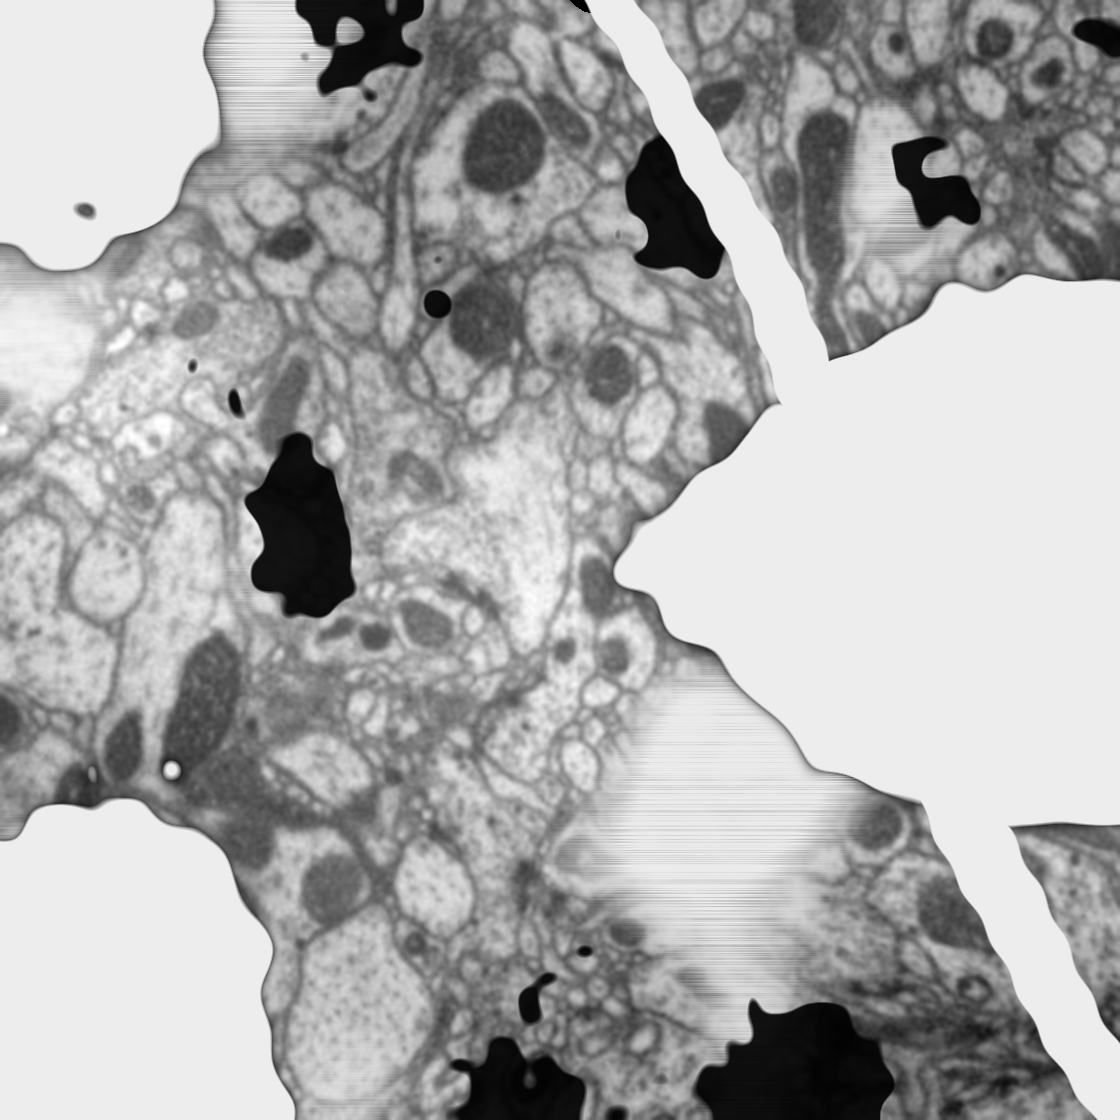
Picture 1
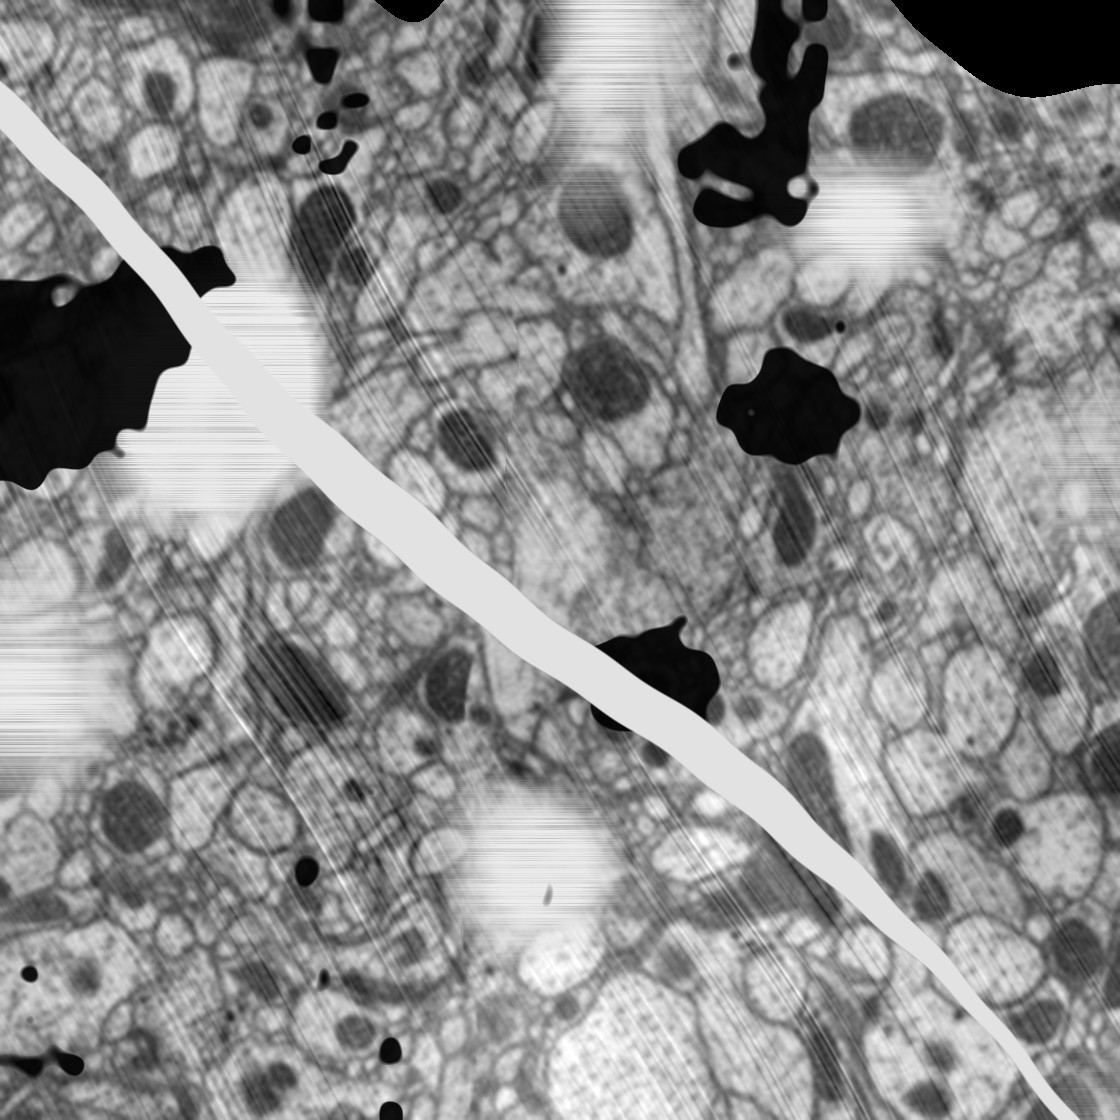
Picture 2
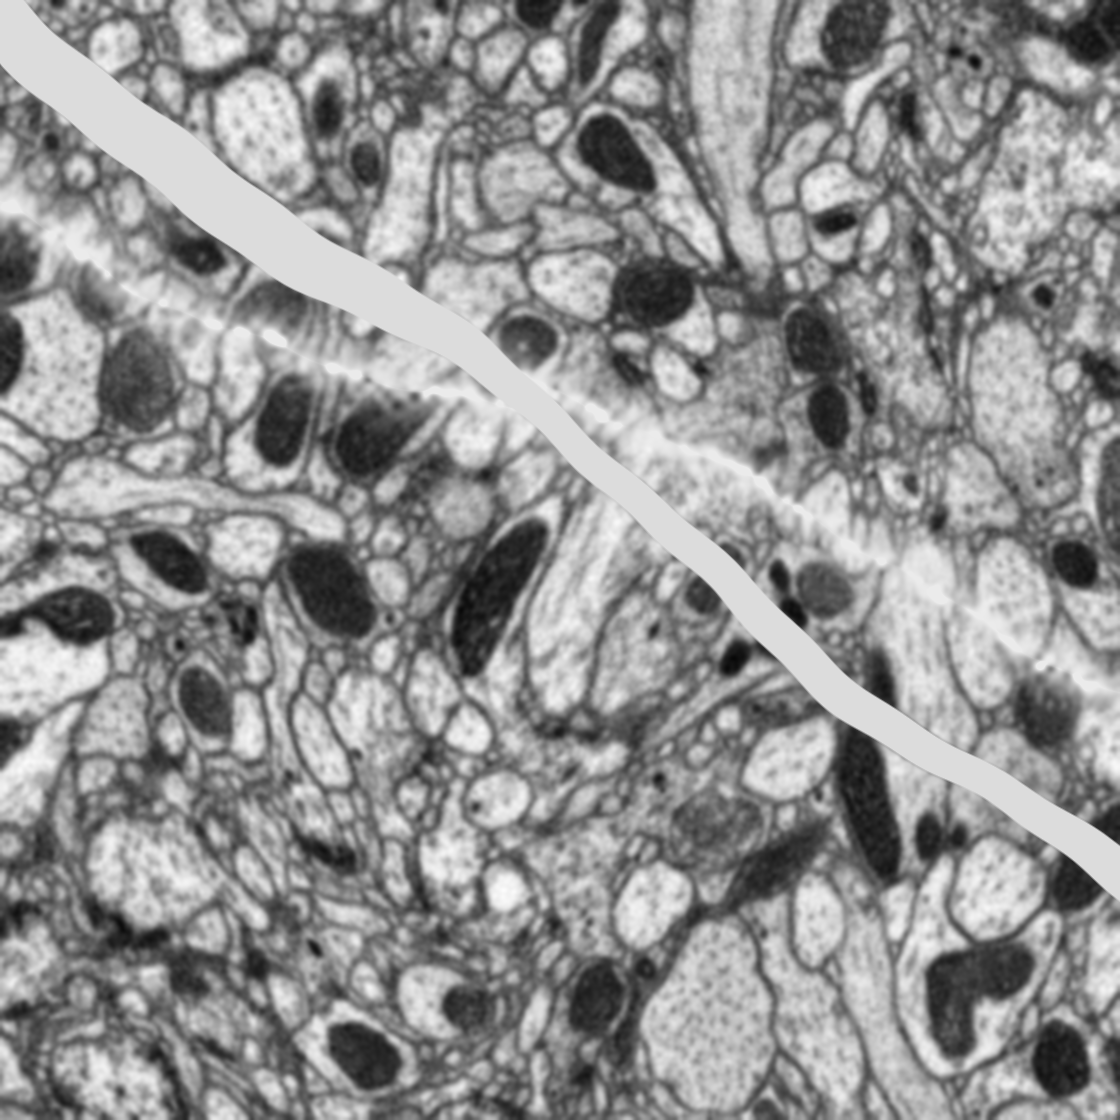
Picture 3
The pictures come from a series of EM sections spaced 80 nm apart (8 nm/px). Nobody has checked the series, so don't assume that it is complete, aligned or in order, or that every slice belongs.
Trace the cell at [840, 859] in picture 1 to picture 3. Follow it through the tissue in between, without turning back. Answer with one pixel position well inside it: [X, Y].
[252, 871]

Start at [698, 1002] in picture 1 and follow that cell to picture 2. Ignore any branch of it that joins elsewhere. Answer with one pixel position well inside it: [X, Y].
[257, 1091]

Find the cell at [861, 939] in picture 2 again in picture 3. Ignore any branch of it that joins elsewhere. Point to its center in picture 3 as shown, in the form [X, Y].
[897, 902]

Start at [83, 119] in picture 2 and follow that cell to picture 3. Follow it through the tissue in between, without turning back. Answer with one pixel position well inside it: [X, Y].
[67, 2]

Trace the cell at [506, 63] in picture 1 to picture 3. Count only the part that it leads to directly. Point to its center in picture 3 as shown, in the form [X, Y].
[631, 87]

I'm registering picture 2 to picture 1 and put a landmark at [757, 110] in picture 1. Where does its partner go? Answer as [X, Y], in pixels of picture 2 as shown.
[398, 195]

